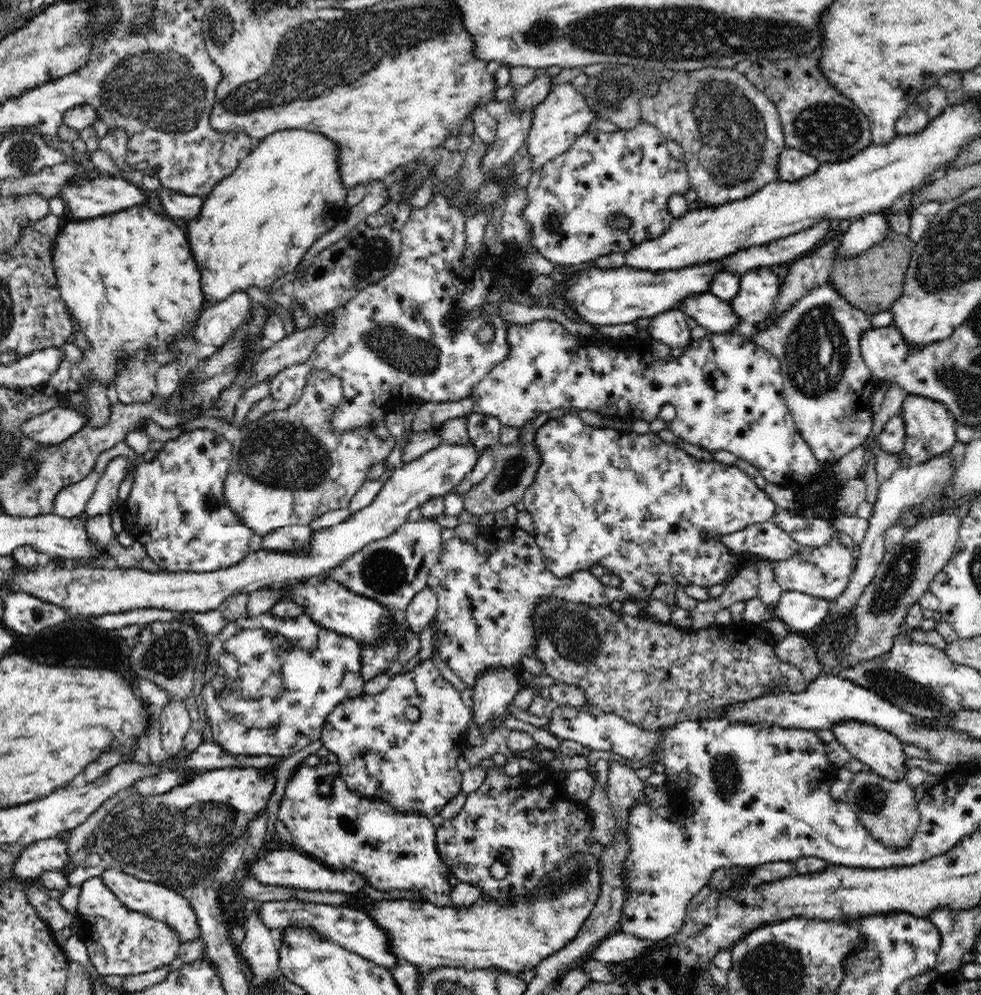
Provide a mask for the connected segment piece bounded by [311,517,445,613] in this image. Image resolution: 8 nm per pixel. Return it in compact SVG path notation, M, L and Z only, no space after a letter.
M421 518L416 524L405 523L396 533L372 542L344 560L340 566L311 579L328 577L343 584L352 593L367 597L397 613L404 613L416 594L426 588L430 569L437 562L445 542L441 538L442 526L436 519Z

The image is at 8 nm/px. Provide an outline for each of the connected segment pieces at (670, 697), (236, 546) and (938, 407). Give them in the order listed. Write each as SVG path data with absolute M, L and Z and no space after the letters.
M542 598L530 618L536 630L533 657L542 662L546 675L557 682L578 686L589 703L646 731L658 732L682 722L720 718L726 708L772 692L774 684L786 681L790 692L801 692L810 684L796 666L776 655L777 641L766 628L739 618L730 624L693 630L661 623L646 608L630 616L614 613L610 607L586 607L558 598Z
M209 429L183 432L175 439L168 439L163 448L150 461L135 468L134 486L122 507L125 530L134 535L135 542L144 545L150 556L164 571L214 572L235 566L250 552L253 531L245 527L226 504L225 477L232 461L232 446L224 437Z
M908 394L901 406L901 414L905 424L905 441L903 452L910 457L910 467L926 464L932 459L938 459L955 446L955 428L960 424L950 416L950 412L936 400L924 396Z

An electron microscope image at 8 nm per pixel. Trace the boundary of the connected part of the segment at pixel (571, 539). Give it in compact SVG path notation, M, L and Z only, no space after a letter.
M563 415L557 419L548 419L534 436L533 443L542 459L542 464L536 472L536 482L526 490L523 498L526 511L530 512L534 521L534 539L542 551L542 558L548 570L558 578L568 577L578 571L589 570L594 565L603 566L608 573L616 574L623 583L623 590L632 601L648 604L652 599L652 590L656 583L666 583L673 587L697 584L706 589L724 582L730 574L734 574L735 554L730 554L730 548L723 542L723 537L734 532L743 531L750 524L771 521L778 511L776 503L770 500L766 492L758 490L752 477L747 476L734 465L722 464L713 460L696 459L690 453L680 450L680 447L662 441L657 433L637 434L632 430L616 430L610 427L593 427L586 424L578 416Z

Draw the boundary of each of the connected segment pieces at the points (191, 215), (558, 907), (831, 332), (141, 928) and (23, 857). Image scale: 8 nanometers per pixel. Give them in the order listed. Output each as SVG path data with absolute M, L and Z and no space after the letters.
M161 187L156 192L166 214L170 217L194 221L202 216L203 198L201 196L186 196L184 193L166 187Z
M574 853L557 868L546 872L527 898L521 895L498 901L484 897L488 899L484 906L476 902L468 908L435 905L424 900L382 899L364 903L361 910L386 931L392 943L390 952L417 968L484 971L484 968L498 966L508 973L523 973L534 970L576 936L598 900L600 876L594 855Z
M827 281L806 293L806 296L795 302L789 311L784 311L775 321L760 327L755 335L747 336L749 341L765 348L780 361L787 407L799 433L818 460L838 461L850 450L862 446L872 430L874 414L870 408L870 395L880 383L876 383L862 357L862 334L873 327L868 319L869 315L854 308Z
M98 873L80 885L76 911L78 935L101 979L145 974L172 964L178 955L182 942L174 930L128 908L114 891L108 889Z
M61 838L39 840L23 845L16 862L7 867L9 874L19 879L35 881L41 872L47 870L68 870L70 859L67 843Z

